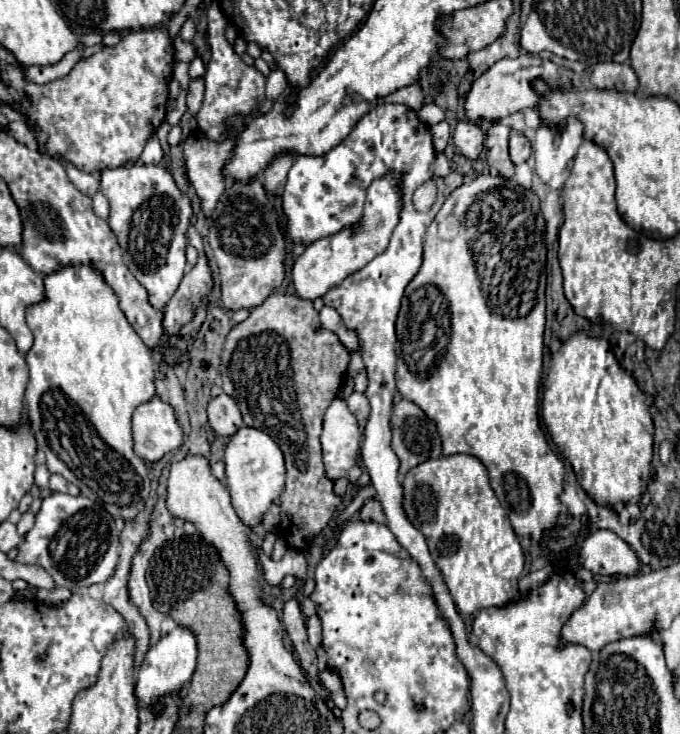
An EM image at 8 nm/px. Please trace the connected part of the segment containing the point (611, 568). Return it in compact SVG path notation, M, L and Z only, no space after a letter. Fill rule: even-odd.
M613 531L589 533L579 551L581 565L595 575L635 575L641 569L637 553Z

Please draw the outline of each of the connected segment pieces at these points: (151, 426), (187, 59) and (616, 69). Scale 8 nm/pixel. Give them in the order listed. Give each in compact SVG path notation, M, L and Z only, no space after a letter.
M159 397L139 405L133 413L133 441L137 455L149 463L179 449L183 445L183 429L175 409Z
M177 37L173 41L173 47L175 47L175 61L183 61L183 63L191 63L195 57L197 57L197 51L191 43L185 43L181 41L181 37Z
M619 63L591 65L589 81L595 89L615 89L615 91L627 91L627 93L637 93L639 89L635 71L629 65L619 65Z

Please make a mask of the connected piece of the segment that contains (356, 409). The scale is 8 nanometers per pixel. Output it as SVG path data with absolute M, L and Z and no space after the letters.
M353 393L347 397L347 405L351 409L351 413L359 419L359 425L361 429L365 427L367 423L367 417L369 417L369 399L365 393Z

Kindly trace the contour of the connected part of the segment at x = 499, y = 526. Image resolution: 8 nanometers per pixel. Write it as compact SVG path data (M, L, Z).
M449 455L449 457L439 457L439 459L429 459L417 467L413 467L407 475L405 475L405 481L403 481L403 497L405 497L405 511L407 511L407 517L409 521L423 531L423 535L427 537L427 545L429 545L429 551L437 563L437 567L441 569L443 577L445 577L445 583L455 599L455 605L457 605L457 611L461 615L473 615L481 609L487 609L487 607L501 607L505 603L509 603L515 595L517 595L517 581L521 577L521 571L523 571L523 563L525 563L525 557L523 557L523 551L521 551L521 545L519 545L519 539L517 535L513 533L513 527L509 523L509 517L505 513L505 509L501 507L501 503L497 501L491 485L489 485L489 477L487 477L487 469L483 467L483 463L473 457L473 455Z

